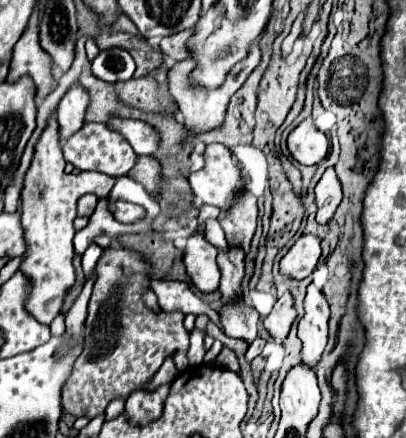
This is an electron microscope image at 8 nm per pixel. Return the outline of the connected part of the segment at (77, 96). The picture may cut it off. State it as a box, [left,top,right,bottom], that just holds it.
[57,85,89,141]

